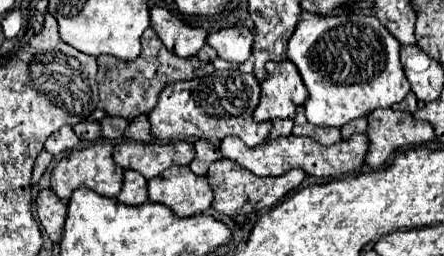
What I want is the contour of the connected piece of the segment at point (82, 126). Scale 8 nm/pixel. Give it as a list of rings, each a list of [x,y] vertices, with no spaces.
[[[81,121],[73,129],[75,129],[77,137],[85,143],[95,143],[101,137],[101,127],[97,121]]]

